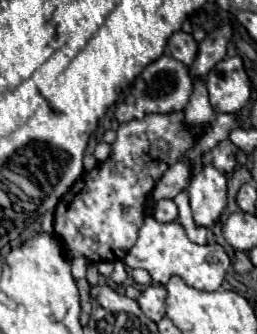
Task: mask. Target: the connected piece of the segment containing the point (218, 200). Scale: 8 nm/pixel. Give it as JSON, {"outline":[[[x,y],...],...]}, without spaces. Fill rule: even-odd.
{"outline":[[[203,166],[187,186],[193,218],[197,226],[211,228],[227,206],[227,176],[215,166]]]}

